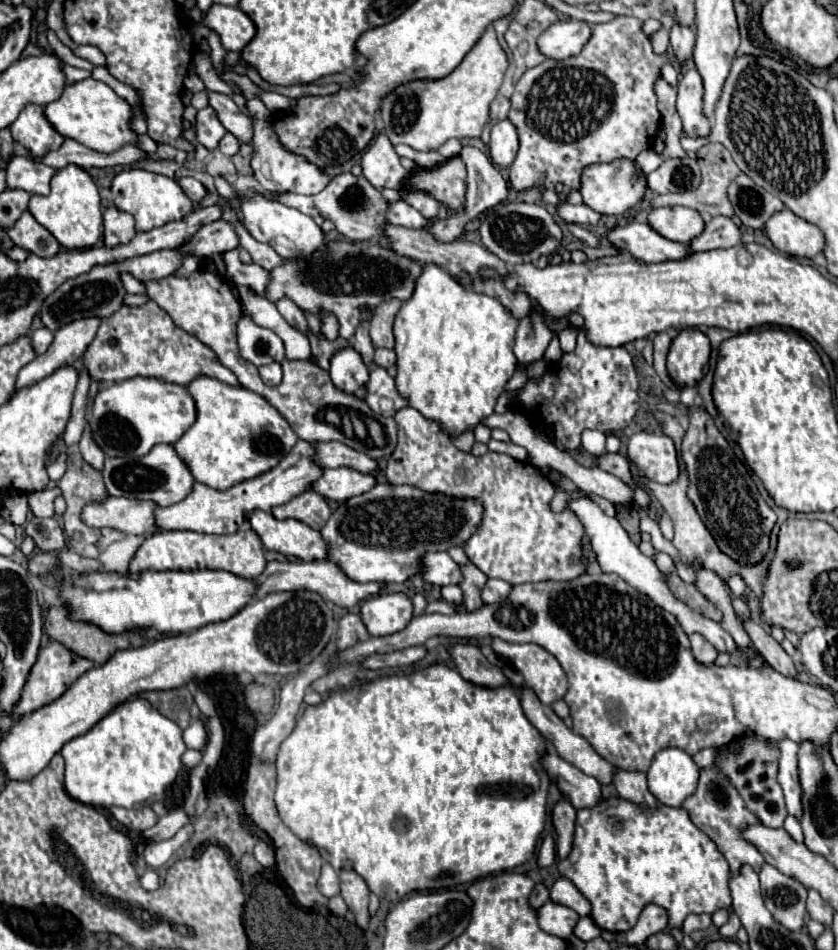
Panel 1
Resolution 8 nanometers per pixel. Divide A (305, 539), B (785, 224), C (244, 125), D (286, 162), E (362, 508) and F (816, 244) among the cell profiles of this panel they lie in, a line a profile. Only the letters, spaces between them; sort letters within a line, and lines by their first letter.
A
B F
C
D
E

